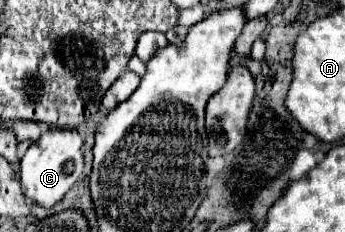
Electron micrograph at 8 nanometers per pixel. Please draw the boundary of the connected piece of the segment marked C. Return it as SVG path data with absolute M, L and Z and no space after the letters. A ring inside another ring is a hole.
M47 129L21 159L23 195L43 207L51 207L63 199L83 171L83 137L77 129Z

